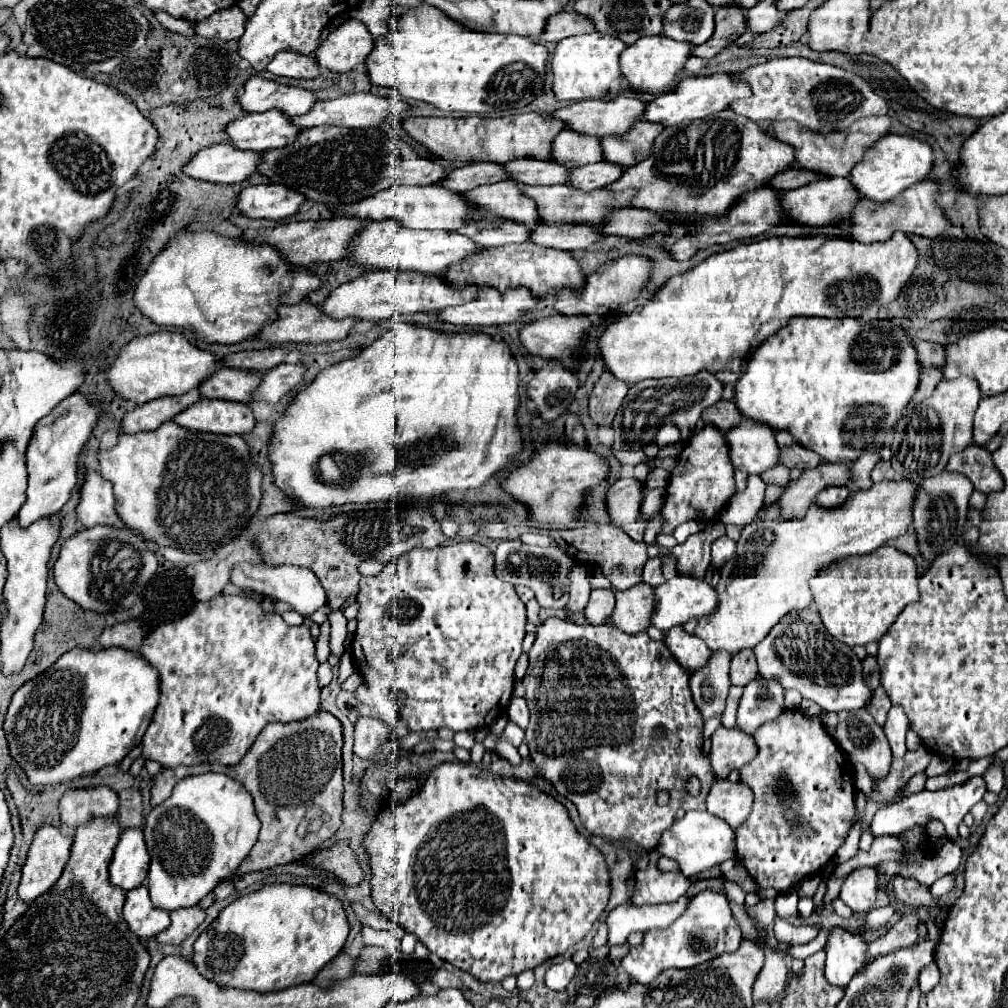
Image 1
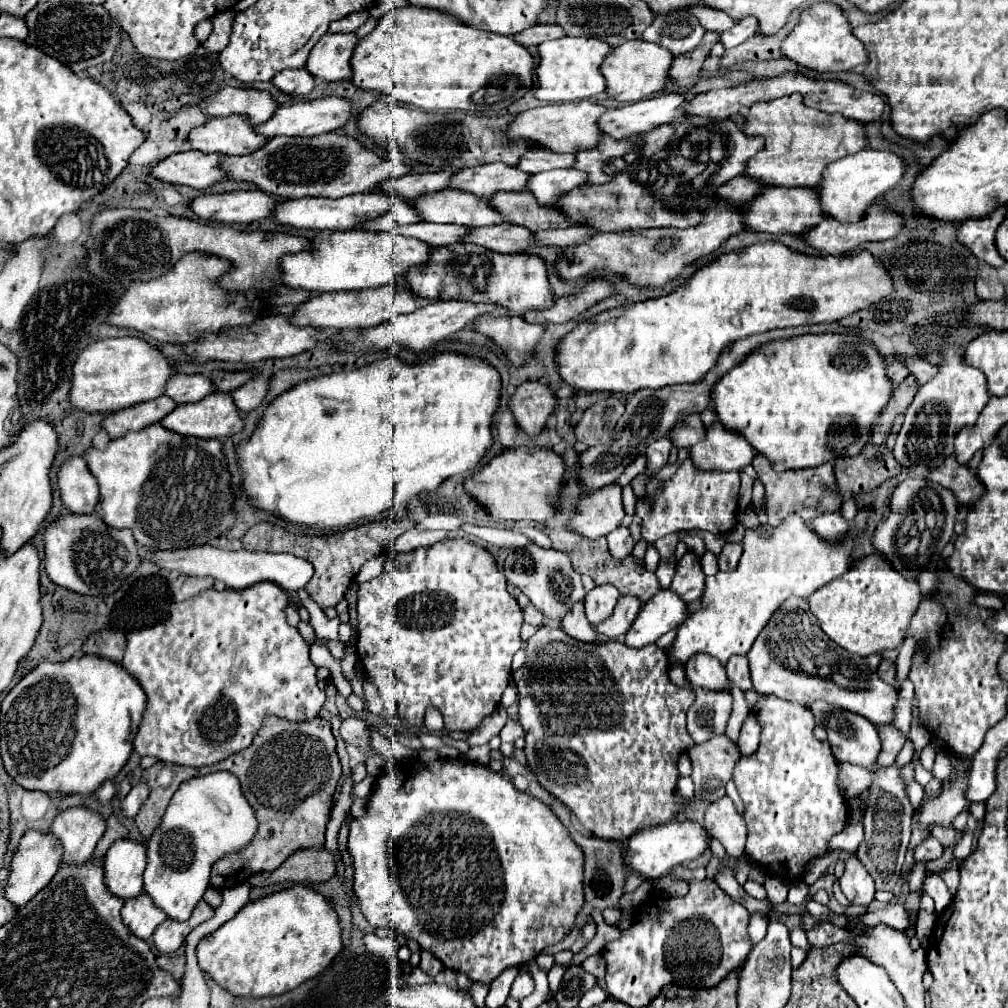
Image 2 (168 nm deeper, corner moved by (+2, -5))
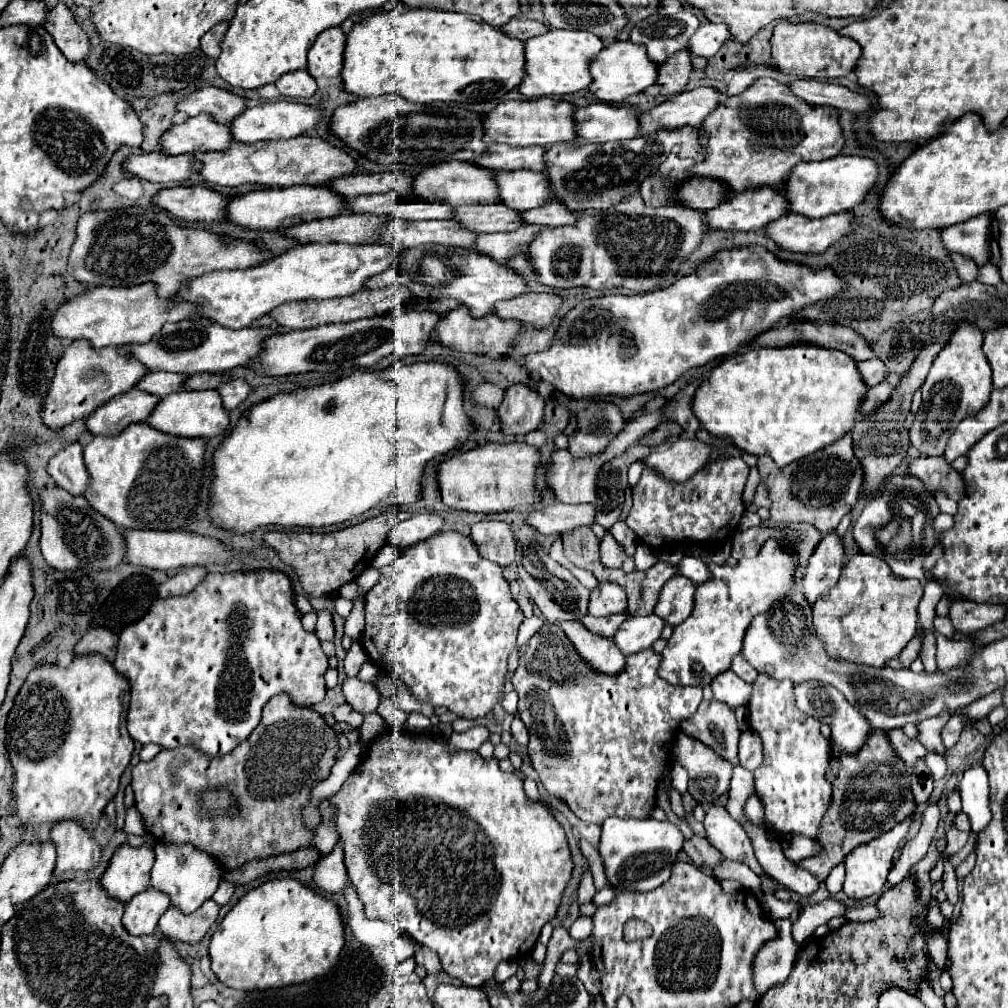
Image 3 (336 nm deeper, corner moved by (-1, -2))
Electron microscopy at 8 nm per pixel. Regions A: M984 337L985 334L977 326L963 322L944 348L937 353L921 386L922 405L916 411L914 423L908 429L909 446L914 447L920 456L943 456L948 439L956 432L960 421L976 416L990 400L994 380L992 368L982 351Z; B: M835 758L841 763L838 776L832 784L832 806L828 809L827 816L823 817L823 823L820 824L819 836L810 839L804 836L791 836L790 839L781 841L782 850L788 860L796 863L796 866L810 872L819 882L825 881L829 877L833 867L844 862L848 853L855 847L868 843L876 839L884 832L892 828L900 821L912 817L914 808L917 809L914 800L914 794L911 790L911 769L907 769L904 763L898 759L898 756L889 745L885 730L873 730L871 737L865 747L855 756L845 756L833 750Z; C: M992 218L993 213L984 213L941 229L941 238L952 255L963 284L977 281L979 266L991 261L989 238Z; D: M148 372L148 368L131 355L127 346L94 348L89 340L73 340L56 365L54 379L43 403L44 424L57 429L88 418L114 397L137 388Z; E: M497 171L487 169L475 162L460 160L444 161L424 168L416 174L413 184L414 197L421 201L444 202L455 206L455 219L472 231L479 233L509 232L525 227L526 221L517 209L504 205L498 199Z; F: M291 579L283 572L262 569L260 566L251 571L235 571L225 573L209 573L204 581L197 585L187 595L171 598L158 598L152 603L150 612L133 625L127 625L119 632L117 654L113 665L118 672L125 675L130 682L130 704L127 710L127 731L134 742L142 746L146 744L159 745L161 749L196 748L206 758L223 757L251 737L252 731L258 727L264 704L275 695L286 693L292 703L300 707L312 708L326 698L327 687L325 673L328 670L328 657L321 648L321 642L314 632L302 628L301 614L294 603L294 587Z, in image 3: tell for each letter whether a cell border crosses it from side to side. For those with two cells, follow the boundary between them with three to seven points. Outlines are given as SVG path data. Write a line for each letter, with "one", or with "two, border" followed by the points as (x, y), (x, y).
A: one
B: two, border (816, 840), (822, 845), (824, 850), (817, 855), (807, 856), (796, 863)
C: two, border (952, 255), (959, 253), (967, 256), (978, 266)
D: one
E: two, border (498, 201), (460, 204), (456, 207)
F: one

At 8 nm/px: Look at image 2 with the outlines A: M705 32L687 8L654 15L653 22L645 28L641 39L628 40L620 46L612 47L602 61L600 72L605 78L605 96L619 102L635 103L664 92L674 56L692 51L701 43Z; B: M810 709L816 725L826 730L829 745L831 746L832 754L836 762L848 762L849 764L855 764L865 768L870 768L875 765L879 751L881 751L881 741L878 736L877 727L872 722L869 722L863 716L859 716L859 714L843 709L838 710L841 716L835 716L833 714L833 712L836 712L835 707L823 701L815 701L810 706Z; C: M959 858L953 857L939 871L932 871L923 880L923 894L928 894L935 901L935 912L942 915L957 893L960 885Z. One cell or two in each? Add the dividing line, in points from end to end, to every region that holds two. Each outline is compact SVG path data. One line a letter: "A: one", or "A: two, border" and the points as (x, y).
A: two, border (639, 39), (657, 43), (667, 49), (673, 56)
B: one
C: two, border (929, 874), (936, 873), (953, 895)

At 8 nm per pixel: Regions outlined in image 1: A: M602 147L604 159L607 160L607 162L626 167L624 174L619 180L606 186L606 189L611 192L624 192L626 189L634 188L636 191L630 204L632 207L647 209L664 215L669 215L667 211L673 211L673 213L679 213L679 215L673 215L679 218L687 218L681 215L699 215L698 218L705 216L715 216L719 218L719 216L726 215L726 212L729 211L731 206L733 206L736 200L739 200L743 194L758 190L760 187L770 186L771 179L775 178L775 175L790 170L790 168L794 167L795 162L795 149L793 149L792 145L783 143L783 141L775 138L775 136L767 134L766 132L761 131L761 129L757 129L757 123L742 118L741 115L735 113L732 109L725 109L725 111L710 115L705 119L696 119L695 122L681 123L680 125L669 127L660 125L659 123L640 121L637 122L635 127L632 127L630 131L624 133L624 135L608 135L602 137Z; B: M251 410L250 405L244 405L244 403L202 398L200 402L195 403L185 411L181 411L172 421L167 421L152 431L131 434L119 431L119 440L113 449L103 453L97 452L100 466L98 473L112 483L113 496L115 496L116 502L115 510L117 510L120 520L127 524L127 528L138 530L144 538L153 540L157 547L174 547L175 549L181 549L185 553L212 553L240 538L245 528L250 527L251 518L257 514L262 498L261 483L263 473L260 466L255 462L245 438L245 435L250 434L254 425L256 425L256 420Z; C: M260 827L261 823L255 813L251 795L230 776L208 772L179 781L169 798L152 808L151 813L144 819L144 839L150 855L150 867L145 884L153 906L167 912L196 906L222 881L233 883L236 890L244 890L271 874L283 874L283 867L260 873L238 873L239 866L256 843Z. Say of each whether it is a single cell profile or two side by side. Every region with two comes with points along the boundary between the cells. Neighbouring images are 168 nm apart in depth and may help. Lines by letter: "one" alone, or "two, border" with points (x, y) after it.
A: two, border (665, 126), (654, 139), (649, 154), (639, 162), (626, 168)
B: two, border (172, 420), (180, 426), (191, 430), (230, 435), (241, 434), (244, 436)
C: one

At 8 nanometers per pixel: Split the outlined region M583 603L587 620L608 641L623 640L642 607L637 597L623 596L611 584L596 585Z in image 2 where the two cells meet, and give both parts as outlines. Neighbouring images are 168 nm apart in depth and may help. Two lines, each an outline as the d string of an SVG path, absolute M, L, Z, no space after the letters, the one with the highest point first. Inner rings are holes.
M611 584L596 585L593 590L587 592L584 598L584 610L587 620L597 626L611 616L618 598L622 596L618 588L614 588Z
M620 596L617 605L609 616L594 627L594 630L603 640L618 641L623 637L635 621L635 617L641 611L642 602L635 596Z

